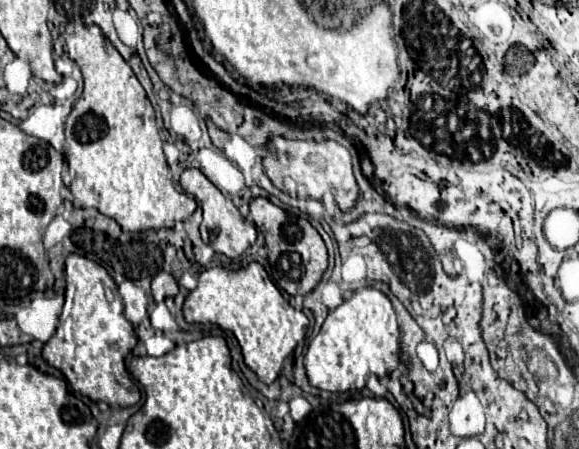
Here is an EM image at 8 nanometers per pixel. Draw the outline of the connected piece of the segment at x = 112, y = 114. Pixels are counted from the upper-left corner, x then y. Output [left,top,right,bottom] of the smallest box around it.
[65,24,197,232]

